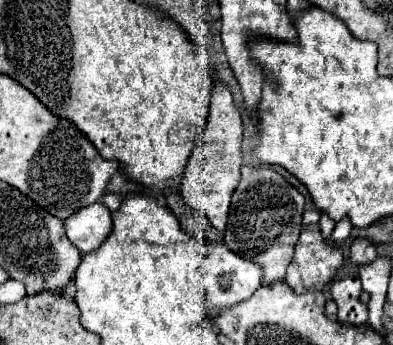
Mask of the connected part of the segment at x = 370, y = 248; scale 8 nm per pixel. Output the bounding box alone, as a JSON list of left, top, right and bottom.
[350,238,376,266]

